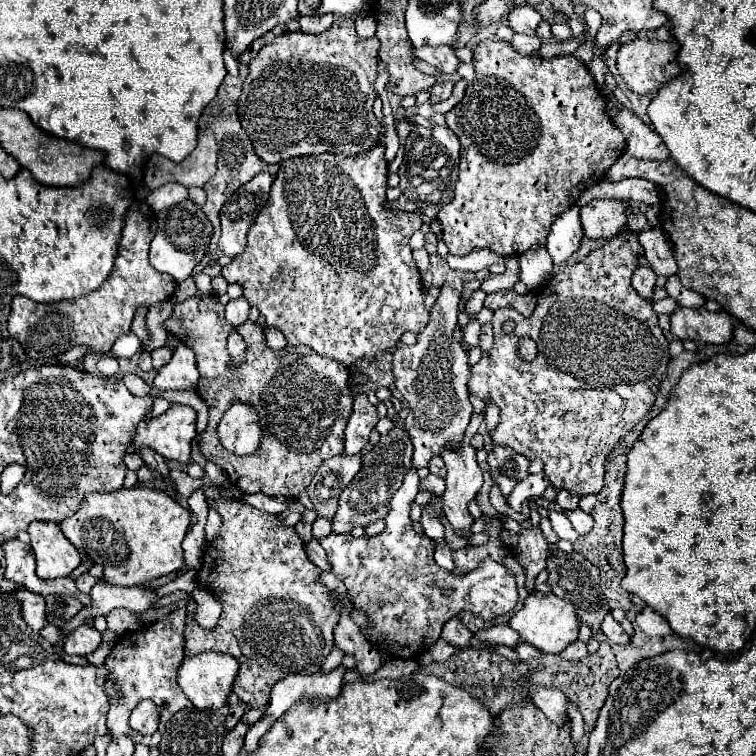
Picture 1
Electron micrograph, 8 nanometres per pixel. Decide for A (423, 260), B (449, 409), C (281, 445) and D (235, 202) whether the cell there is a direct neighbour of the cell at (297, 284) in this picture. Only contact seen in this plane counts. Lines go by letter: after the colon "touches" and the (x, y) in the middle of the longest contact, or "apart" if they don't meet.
A: touches (415, 262)
B: touches (425, 324)
C: touches (319, 354)
D: touches (256, 218)

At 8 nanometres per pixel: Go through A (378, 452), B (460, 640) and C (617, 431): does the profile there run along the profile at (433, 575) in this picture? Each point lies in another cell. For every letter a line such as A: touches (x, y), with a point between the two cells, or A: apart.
A: touches (399, 486)
B: touches (445, 623)
C: apart

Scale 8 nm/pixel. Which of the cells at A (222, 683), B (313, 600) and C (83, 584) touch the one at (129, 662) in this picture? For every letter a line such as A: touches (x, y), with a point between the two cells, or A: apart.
A: touches (181, 687)
B: touches (184, 635)
C: apart

